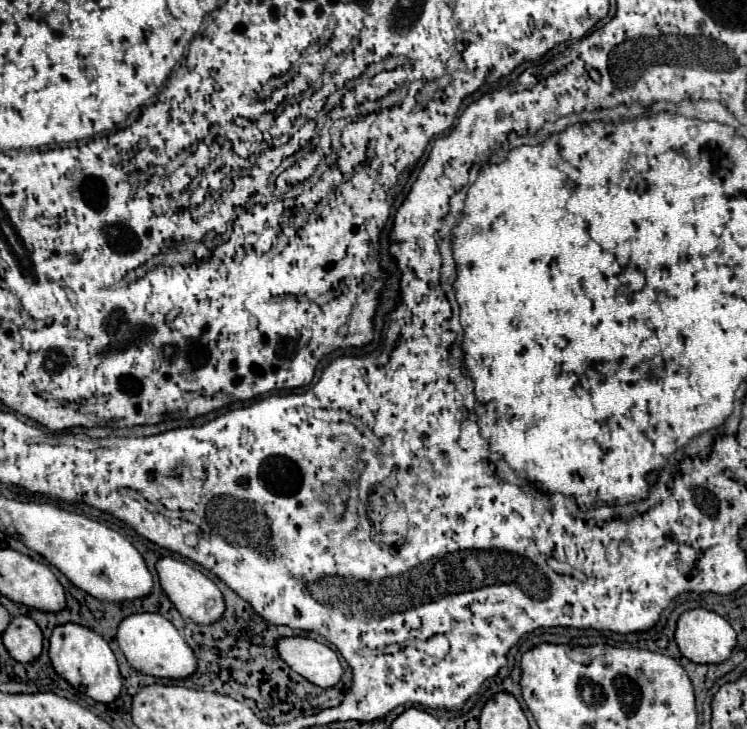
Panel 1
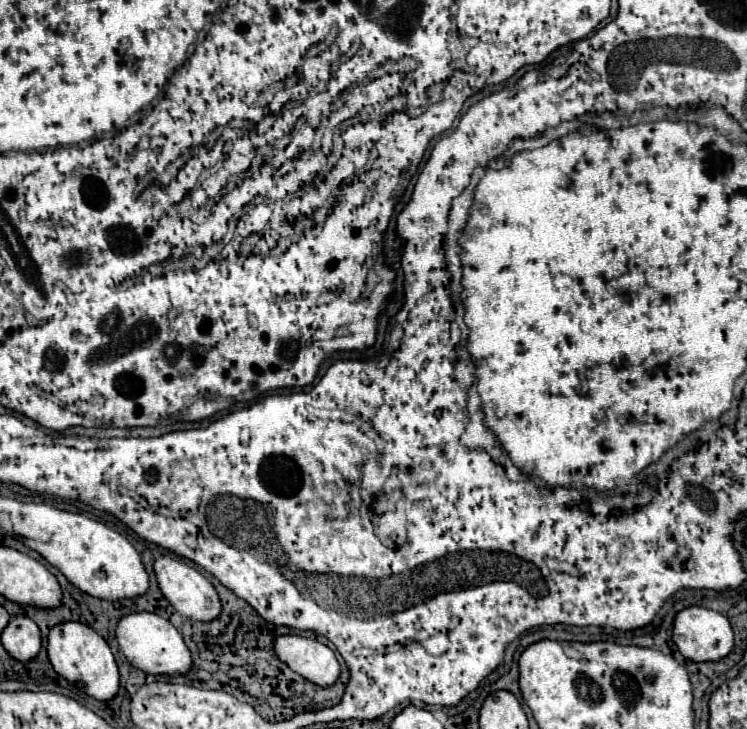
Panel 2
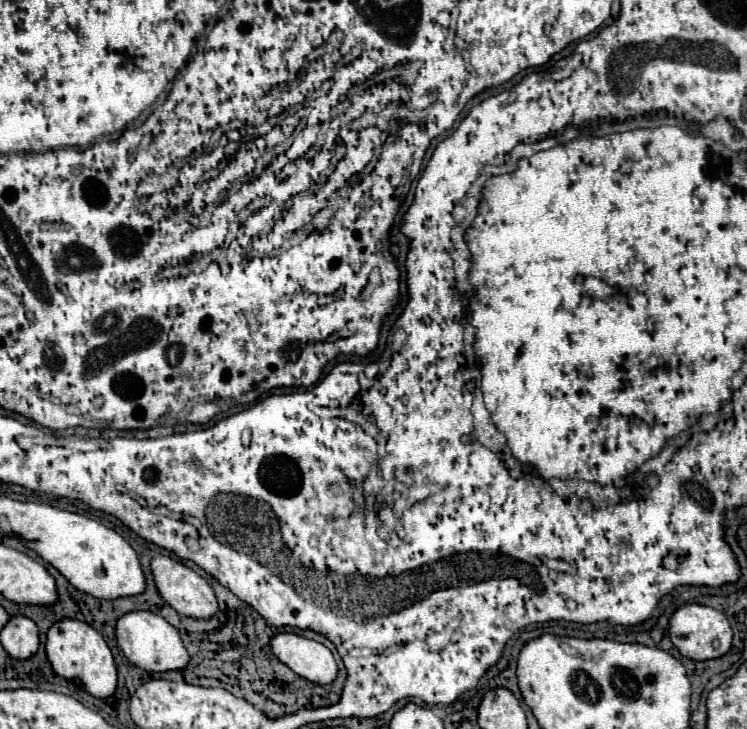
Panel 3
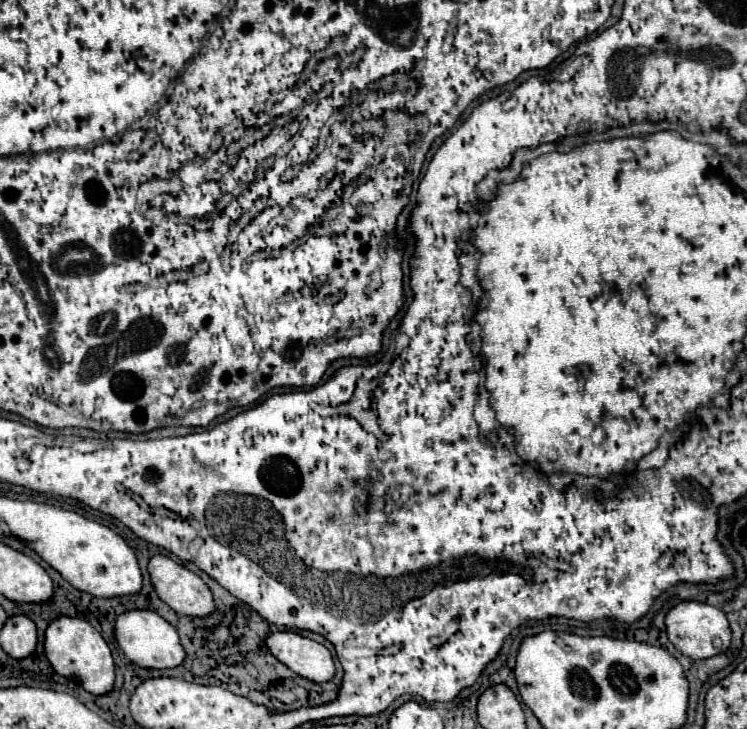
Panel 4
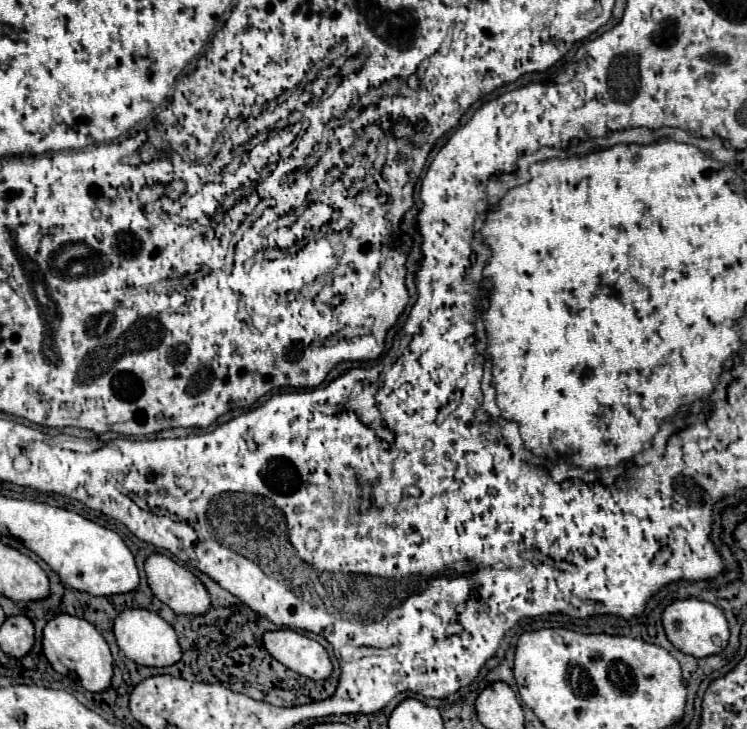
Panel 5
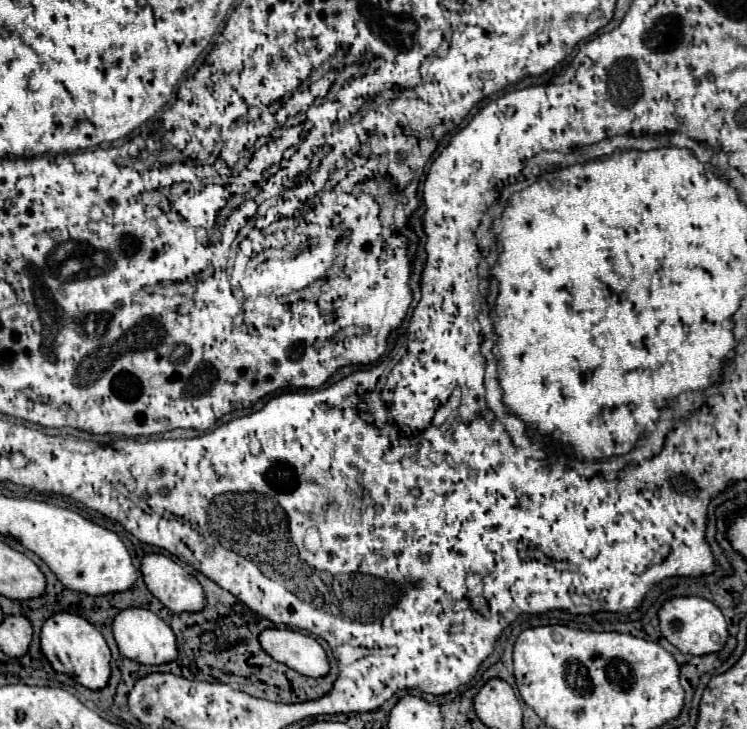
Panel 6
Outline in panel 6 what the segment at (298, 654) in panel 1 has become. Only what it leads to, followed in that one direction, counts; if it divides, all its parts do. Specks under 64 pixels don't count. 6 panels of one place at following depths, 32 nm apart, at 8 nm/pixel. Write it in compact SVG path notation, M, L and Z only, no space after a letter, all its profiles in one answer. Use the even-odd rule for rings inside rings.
M266 628L258 636L260 646L280 664L304 674L324 676L330 670L324 648L310 636L288 628Z

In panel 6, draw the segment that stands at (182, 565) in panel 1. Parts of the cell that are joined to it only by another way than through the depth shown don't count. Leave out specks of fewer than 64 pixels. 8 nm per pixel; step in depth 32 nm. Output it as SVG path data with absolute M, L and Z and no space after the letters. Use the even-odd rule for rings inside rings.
M146 554L140 564L144 584L170 612L198 612L204 608L200 582L164 554Z

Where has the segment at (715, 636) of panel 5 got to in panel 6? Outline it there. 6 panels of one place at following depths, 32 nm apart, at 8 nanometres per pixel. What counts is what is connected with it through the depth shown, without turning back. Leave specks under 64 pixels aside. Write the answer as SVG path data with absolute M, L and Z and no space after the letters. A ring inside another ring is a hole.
M674 596L666 600L658 610L658 620L660 620L662 636L684 654L704 656L710 652L718 652L728 638L726 620L720 608L700 596Z

